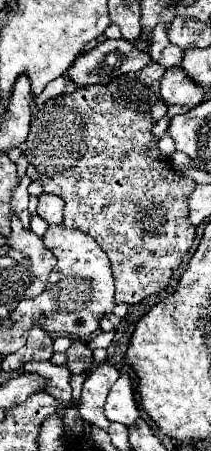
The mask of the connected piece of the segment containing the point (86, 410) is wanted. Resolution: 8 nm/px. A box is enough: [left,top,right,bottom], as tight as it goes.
[78,361,120,431]

